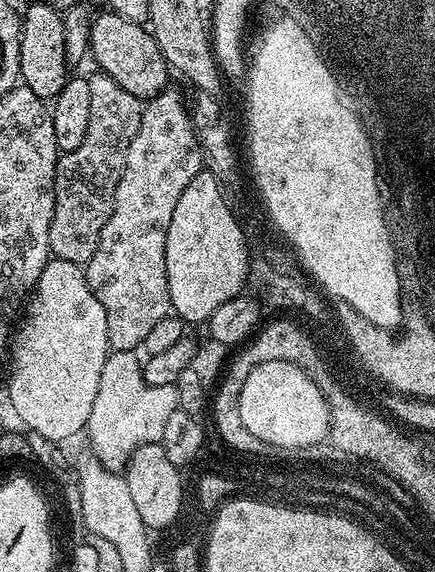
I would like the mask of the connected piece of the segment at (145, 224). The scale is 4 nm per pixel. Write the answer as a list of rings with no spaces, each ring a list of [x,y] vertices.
[[[165,89],[144,105],[140,130],[126,151],[126,163],[118,179],[112,214],[110,219],[106,219],[106,227],[102,227],[98,251],[94,251],[84,269],[90,291],[94,291],[94,299],[98,299],[98,303],[102,303],[102,311],[106,311],[108,343],[116,351],[135,351],[158,321],[169,316],[172,304],[166,279],[166,231],[170,231],[174,206],[178,204],[182,191],[186,191],[186,183],[190,183],[204,165],[189,106],[180,102],[174,89]]]

